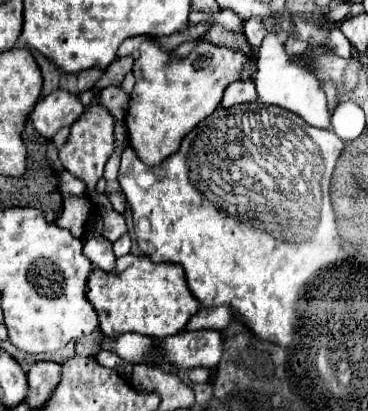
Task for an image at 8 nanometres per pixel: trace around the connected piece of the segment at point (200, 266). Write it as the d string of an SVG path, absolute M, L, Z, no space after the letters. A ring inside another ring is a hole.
M244 103L244 105L234 105L230 109L216 109L210 117L206 117L198 127L194 127L182 141L182 147L178 153L170 155L164 163L158 167L148 167L144 165L132 147L126 147L120 159L120 171L118 171L118 183L128 199L128 205L132 209L134 217L134 231L136 231L136 241L142 253L152 261L152 263L178 263L184 267L186 273L186 283L192 291L192 295L198 299L198 303L204 309L214 309L218 305L230 307L234 319L244 323L244 327L258 339L276 343L282 347L292 345L292 335L294 335L294 319L296 319L296 303L298 303L298 291L302 285L312 277L318 269L330 265L332 261L338 259L340 253L340 241L334 225L334 213L330 205L330 175L334 171L336 159L340 157L344 149L344 141L330 129L316 129L308 123L304 123L298 115L274 107L274 105L264 105L264 103Z

